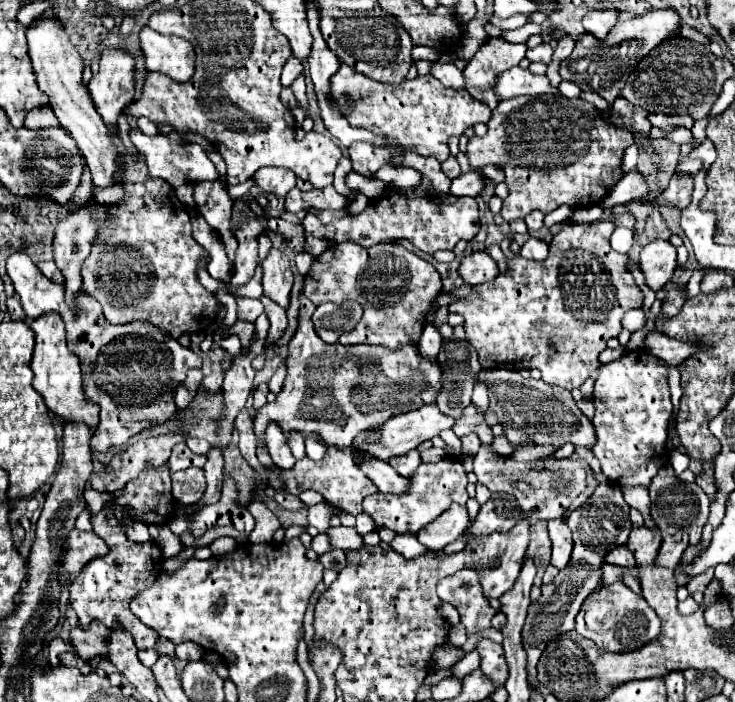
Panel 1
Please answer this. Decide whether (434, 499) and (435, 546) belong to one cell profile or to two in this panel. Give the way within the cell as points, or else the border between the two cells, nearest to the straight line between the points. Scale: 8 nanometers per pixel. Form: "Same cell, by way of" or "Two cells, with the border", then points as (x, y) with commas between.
Two cells, with the border (416, 535), (424, 526), (433, 522), (440, 514), (448, 510), (453, 503), (465, 506)

